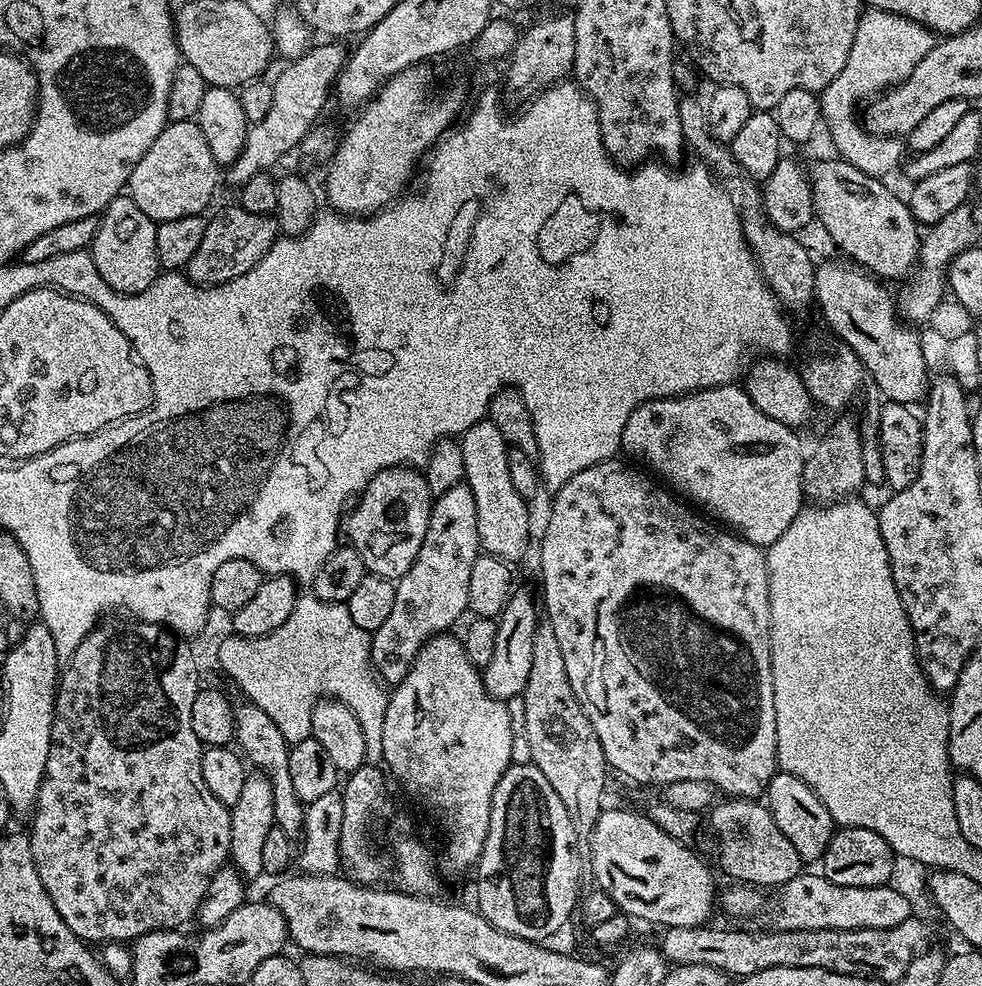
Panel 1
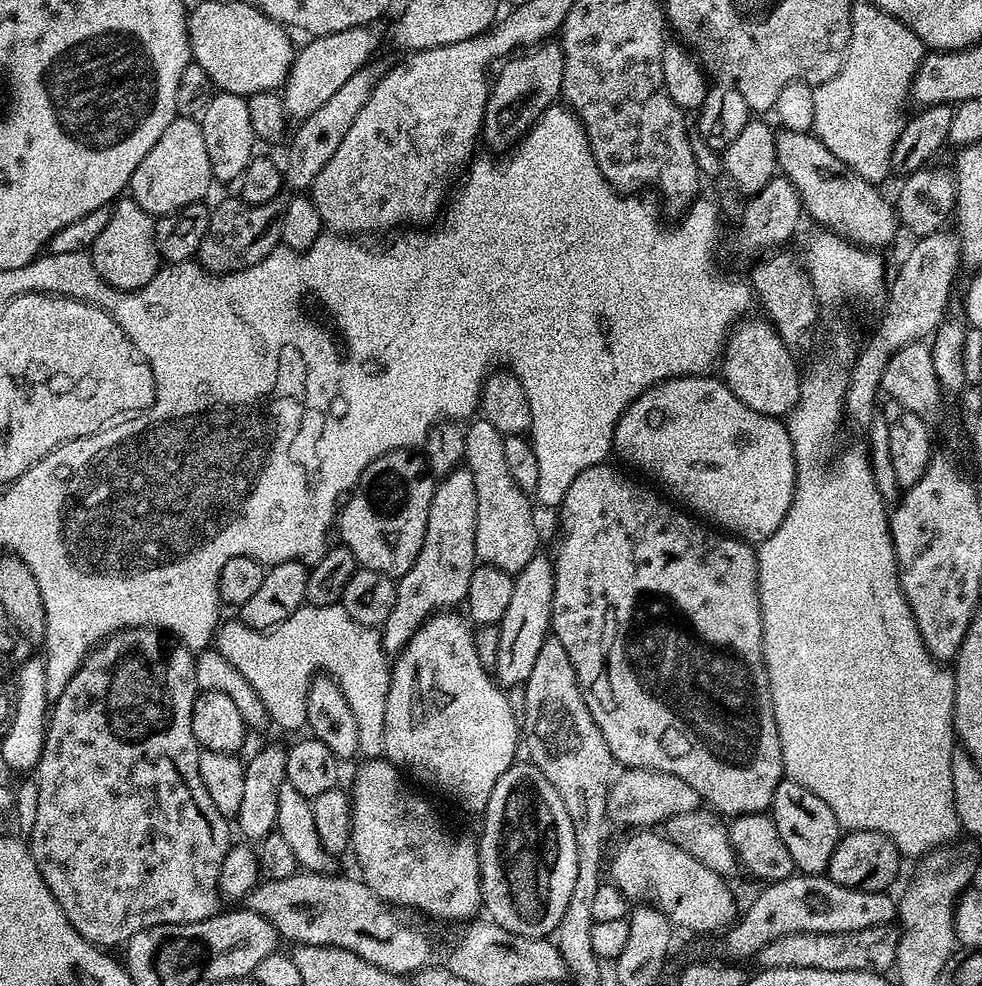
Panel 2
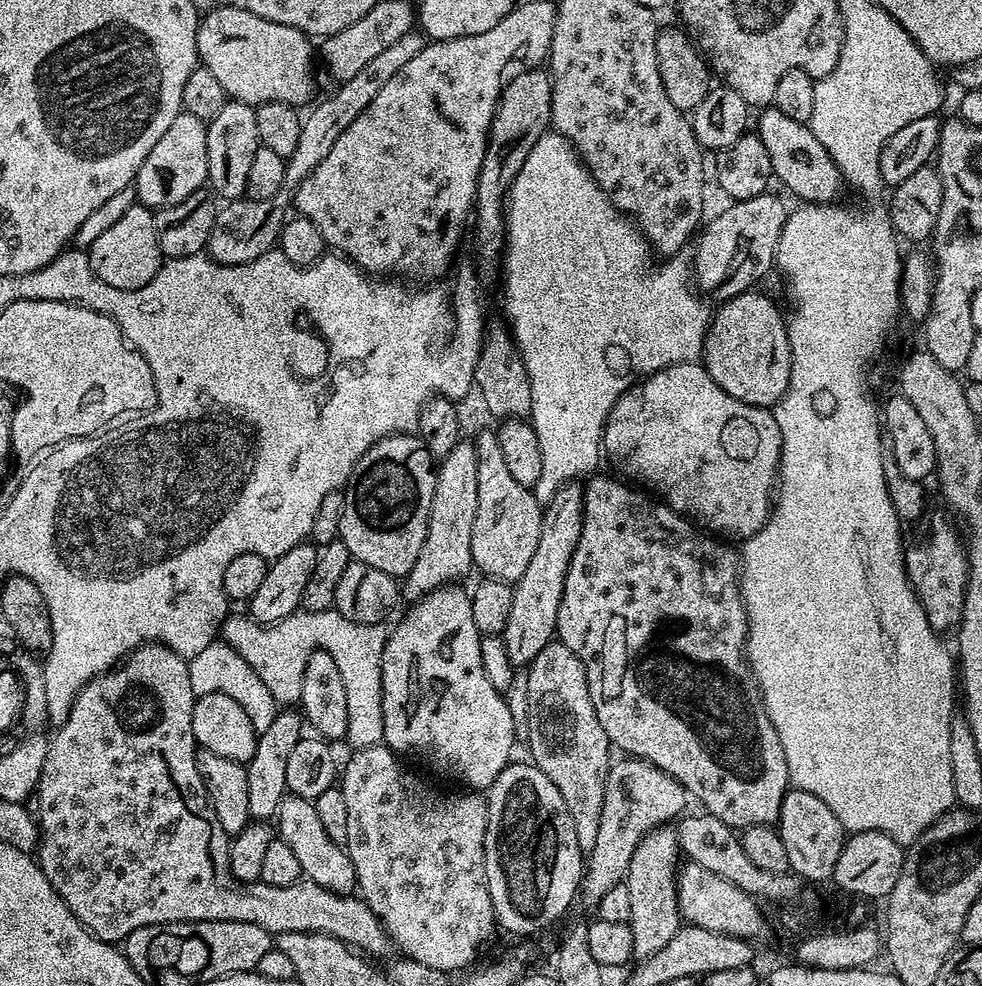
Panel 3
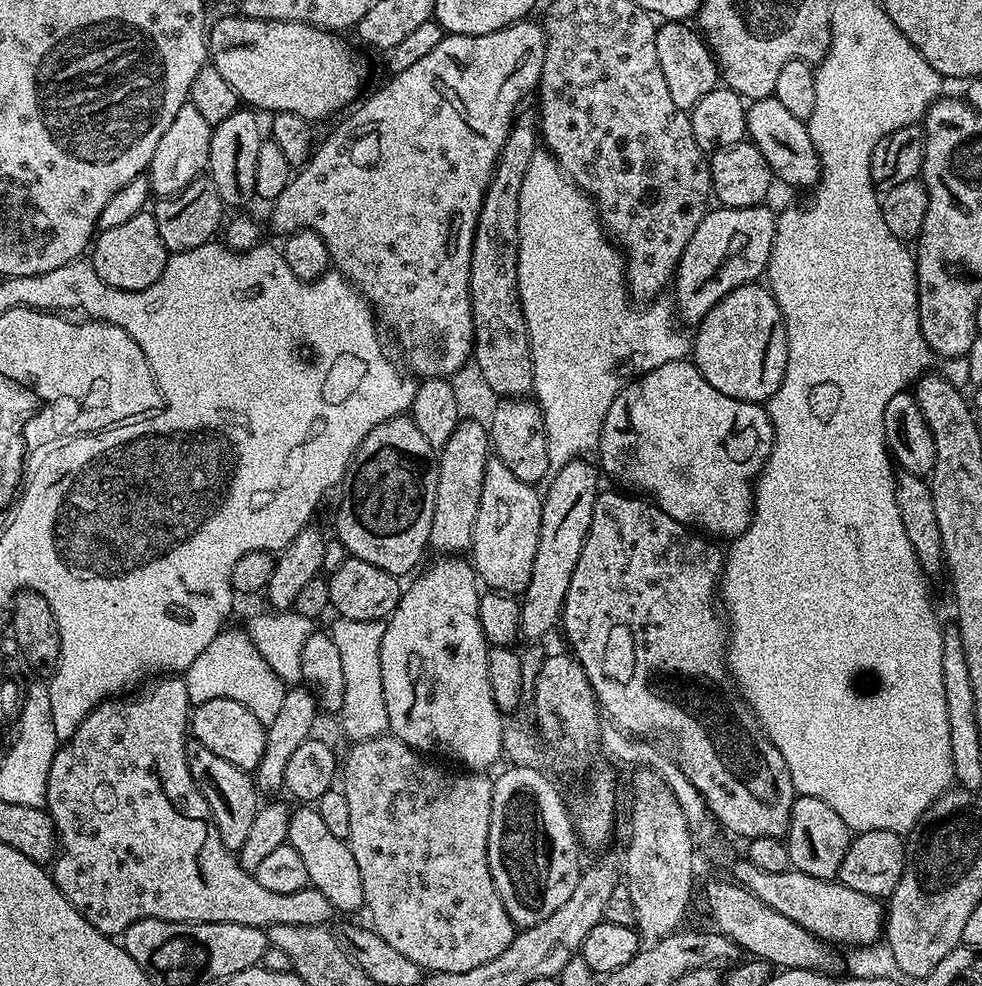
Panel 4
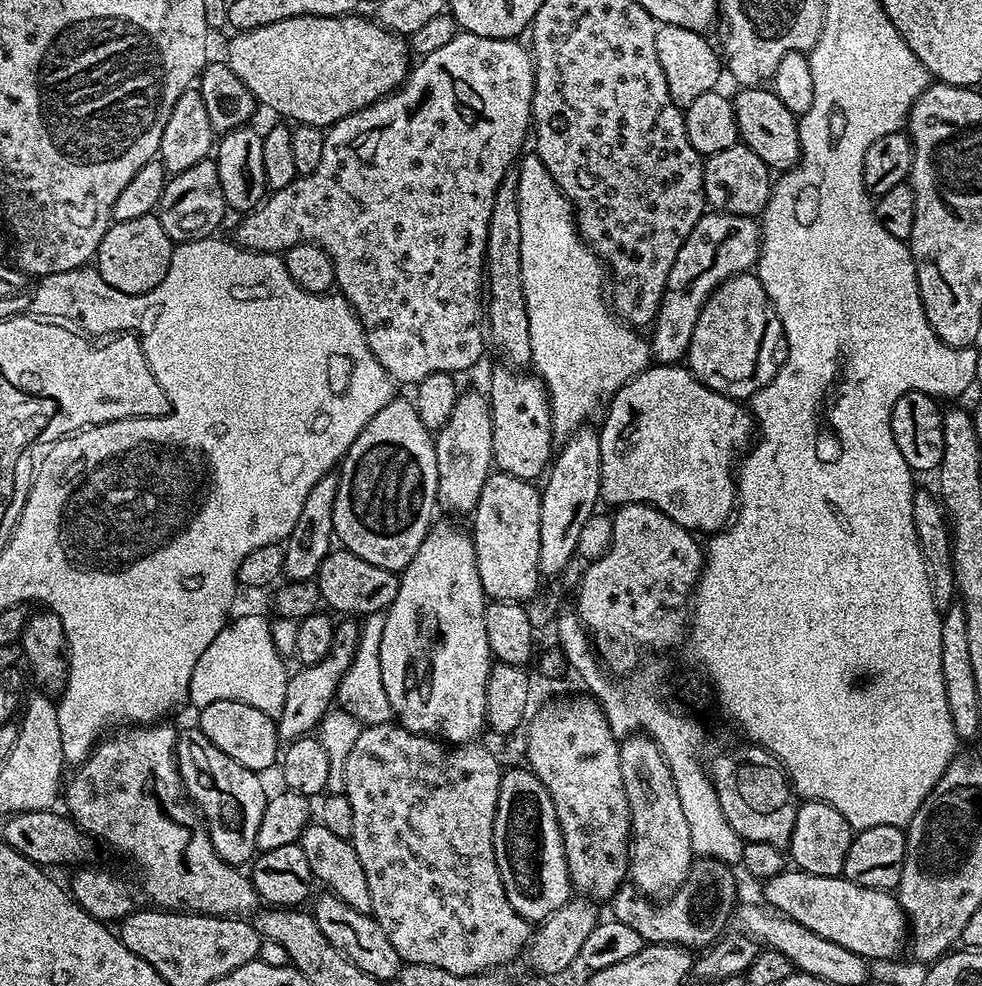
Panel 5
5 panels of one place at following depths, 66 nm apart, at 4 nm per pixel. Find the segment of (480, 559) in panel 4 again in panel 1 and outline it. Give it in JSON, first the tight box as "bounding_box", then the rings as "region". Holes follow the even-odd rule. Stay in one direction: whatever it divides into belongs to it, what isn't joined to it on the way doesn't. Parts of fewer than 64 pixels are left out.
{"bounding_box":[460,419,532,562],"region":[[[482,419],[460,437],[462,458],[466,461],[464,479],[474,494],[474,510],[478,510],[478,538],[481,549],[487,555],[500,560],[515,562],[528,552],[528,535],[532,532],[532,520],[528,517],[529,501],[514,490],[510,482],[508,443],[502,438],[498,426],[490,419]]]}

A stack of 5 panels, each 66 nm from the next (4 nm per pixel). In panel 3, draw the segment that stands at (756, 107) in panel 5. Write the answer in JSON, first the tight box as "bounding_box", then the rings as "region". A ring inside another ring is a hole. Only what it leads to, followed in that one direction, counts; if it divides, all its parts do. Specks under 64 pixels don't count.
{"bounding_box":[755,106,845,204],"region":[[[768,106],[755,117],[755,135],[762,138],[762,144],[770,154],[772,175],[781,180],[801,201],[809,204],[831,204],[837,199],[840,188],[845,187],[844,177],[840,174],[840,167],[830,158],[826,146],[814,138],[811,128],[802,122],[794,122],[782,110]]]}

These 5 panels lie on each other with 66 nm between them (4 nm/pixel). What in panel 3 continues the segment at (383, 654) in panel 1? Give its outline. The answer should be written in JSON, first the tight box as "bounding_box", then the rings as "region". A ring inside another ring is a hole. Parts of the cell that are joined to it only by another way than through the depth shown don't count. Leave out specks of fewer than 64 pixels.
{"bounding_box":[402,438,478,602],"region":[[[464,438],[439,461],[426,542],[422,542],[418,559],[402,580],[405,601],[415,602],[435,588],[455,585],[468,571],[473,571],[470,534],[474,534],[474,514],[478,514],[478,454],[475,443]]]}

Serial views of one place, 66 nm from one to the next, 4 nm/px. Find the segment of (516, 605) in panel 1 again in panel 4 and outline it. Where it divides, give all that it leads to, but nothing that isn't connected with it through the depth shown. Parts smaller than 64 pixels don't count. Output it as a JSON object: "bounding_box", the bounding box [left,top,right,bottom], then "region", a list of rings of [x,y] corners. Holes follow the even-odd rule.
{"bounding_box":[520,459,601,642],"region":[[[583,459],[572,460],[566,466],[555,469],[547,481],[548,489],[543,489],[540,501],[540,533],[538,534],[538,554],[534,554],[534,570],[530,570],[530,582],[520,600],[520,636],[528,642],[540,642],[552,627],[559,625],[564,611],[566,590],[570,590],[570,577],[574,575],[574,566],[582,554],[582,546],[588,537],[590,522],[594,514],[594,502],[601,491],[601,473],[597,465],[584,464]]]}

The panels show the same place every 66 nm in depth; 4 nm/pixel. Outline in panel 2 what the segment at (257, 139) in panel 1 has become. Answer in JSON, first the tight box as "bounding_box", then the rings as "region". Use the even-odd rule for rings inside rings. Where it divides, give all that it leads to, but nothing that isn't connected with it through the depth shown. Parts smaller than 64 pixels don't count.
{"bounding_box":[282,25,380,121],"region":[[[364,25],[335,34],[311,37],[307,46],[295,53],[291,69],[282,85],[284,108],[295,121],[304,120],[318,110],[354,74],[364,68],[377,50],[380,38],[377,29]]]}

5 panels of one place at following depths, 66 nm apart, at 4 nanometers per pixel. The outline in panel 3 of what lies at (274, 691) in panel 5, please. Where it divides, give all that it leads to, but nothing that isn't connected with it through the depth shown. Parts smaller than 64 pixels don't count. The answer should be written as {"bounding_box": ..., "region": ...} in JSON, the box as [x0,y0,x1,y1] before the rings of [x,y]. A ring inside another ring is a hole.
{"bounding_box":[188,640,278,734],"region":[[[223,640],[212,641],[210,646],[206,646],[201,653],[191,657],[188,669],[190,670],[190,686],[197,697],[212,693],[229,695],[249,715],[251,725],[258,734],[264,732],[266,726],[270,726],[276,717],[278,711],[276,699],[270,694],[262,678],[254,672],[239,652]]]}

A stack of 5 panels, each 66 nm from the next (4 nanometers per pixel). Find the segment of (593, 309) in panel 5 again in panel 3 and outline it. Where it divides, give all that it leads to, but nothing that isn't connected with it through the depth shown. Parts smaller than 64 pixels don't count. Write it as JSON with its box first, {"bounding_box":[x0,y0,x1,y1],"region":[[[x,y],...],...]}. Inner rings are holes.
{"bounding_box":[502,130,710,506],"region":[[[549,130],[542,138],[538,138],[538,142],[534,142],[534,150],[530,150],[530,155],[526,158],[526,166],[522,166],[518,178],[514,178],[512,189],[508,192],[506,251],[502,257],[502,280],[504,276],[504,312],[508,315],[507,323],[510,325],[516,346],[520,349],[520,357],[523,358],[526,370],[530,374],[532,395],[530,423],[538,434],[538,446],[542,446],[542,478],[538,478],[534,491],[536,501],[542,506],[547,506],[556,491],[564,484],[573,483],[577,478],[587,477],[597,471],[596,463],[602,460],[604,427],[608,424],[608,415],[617,398],[627,388],[632,387],[634,383],[632,372],[636,378],[643,378],[666,366],[690,364],[703,357],[704,339],[710,323],[710,308],[708,312],[707,306],[704,305],[705,297],[694,287],[689,261],[683,260],[684,256],[677,254],[661,259],[659,261],[661,264],[655,264],[652,256],[654,257],[653,249],[635,219],[624,215],[612,205],[612,199],[600,189],[598,182],[594,182],[594,178],[588,173],[588,167],[580,161],[580,155],[568,143],[568,139],[555,130]]]}

